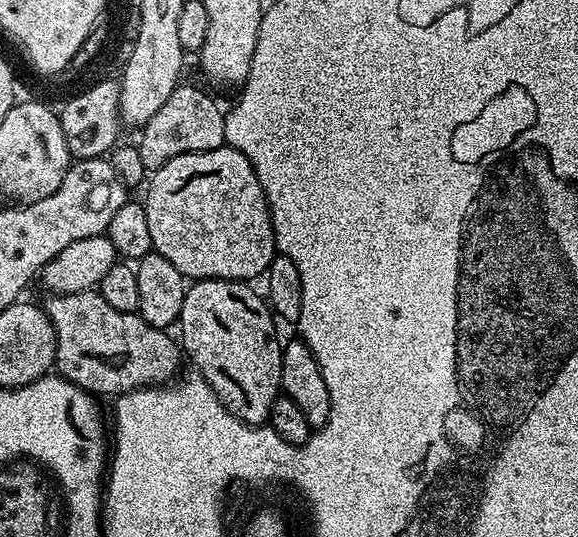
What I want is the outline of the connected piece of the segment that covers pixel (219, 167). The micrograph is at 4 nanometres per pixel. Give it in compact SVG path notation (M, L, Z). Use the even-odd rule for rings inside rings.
M224 144L216 150L173 156L173 160L169 160L164 166L153 171L150 178L151 183L147 186L147 198L145 197L143 207L145 208L145 216L149 216L149 236L151 237L152 251L165 256L165 260L169 260L169 264L173 264L173 268L177 268L177 272L181 272L184 279L224 278L225 280L241 282L255 280L251 278L257 277L258 274L259 277L266 275L267 269L271 267L271 262L277 257L275 233L271 223L271 205L265 200L265 192L257 180L257 172L253 172L253 164L249 164L249 160L242 152Z

